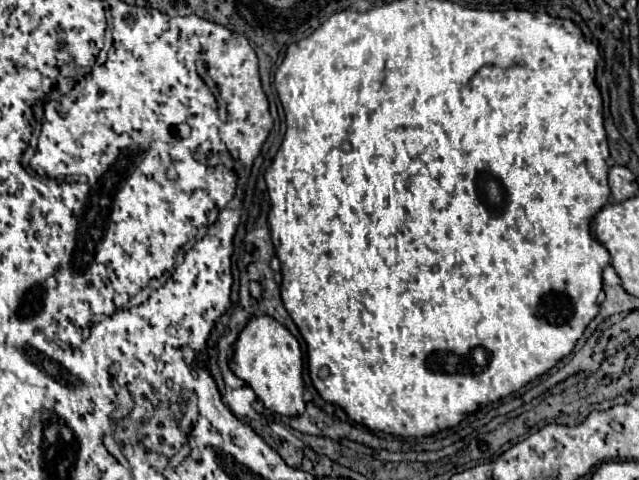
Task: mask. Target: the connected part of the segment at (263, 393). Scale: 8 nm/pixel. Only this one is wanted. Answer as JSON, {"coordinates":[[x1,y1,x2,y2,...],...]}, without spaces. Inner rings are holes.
{"coordinates":[[263,314,253,316,233,344,229,358,231,372,253,388,257,398,271,412,297,416,305,410,303,402,303,356,297,338,275,318]]}

